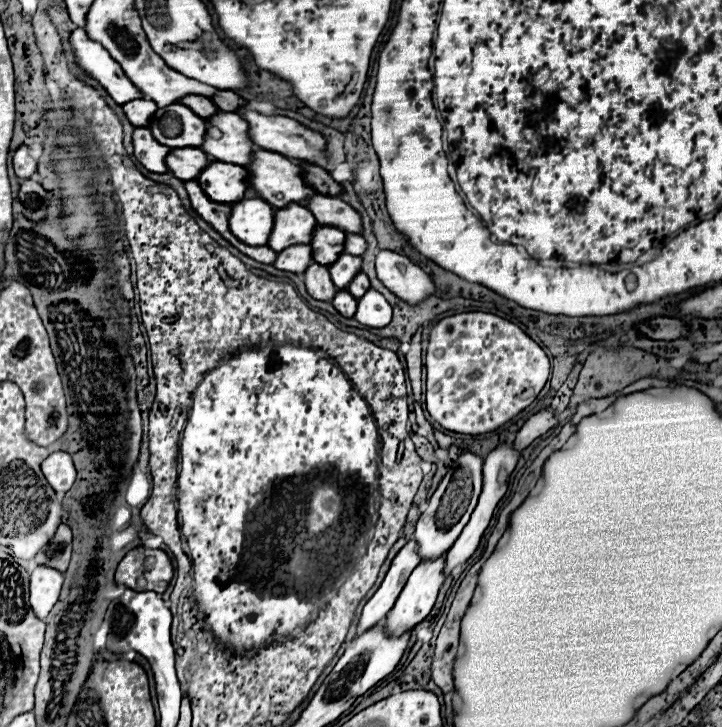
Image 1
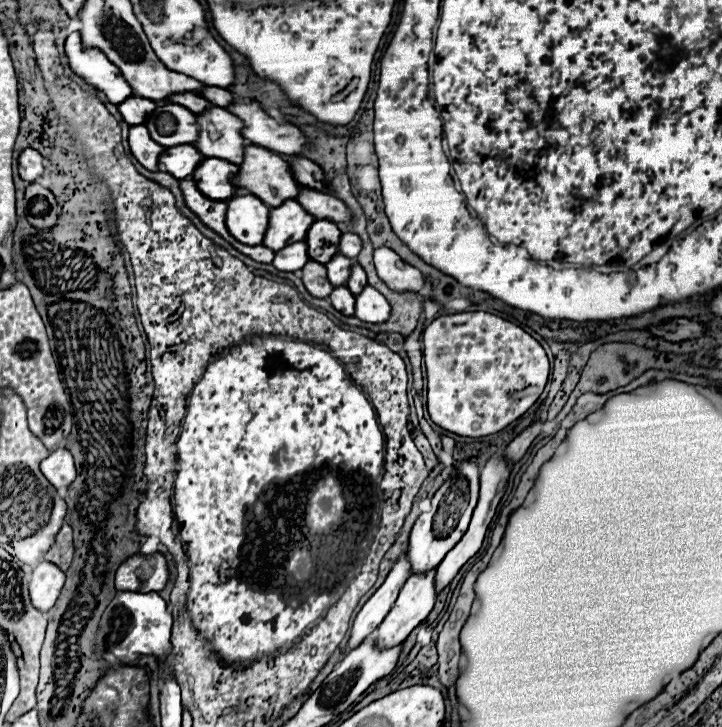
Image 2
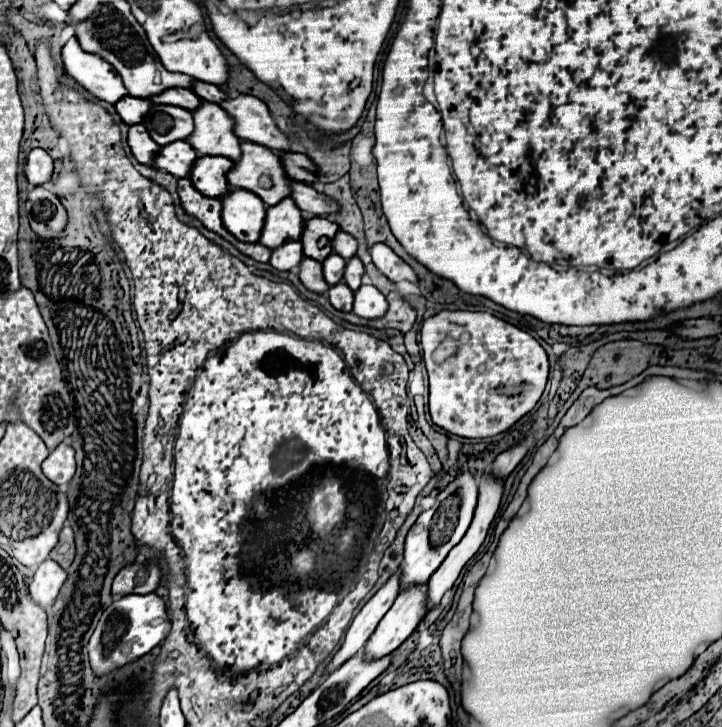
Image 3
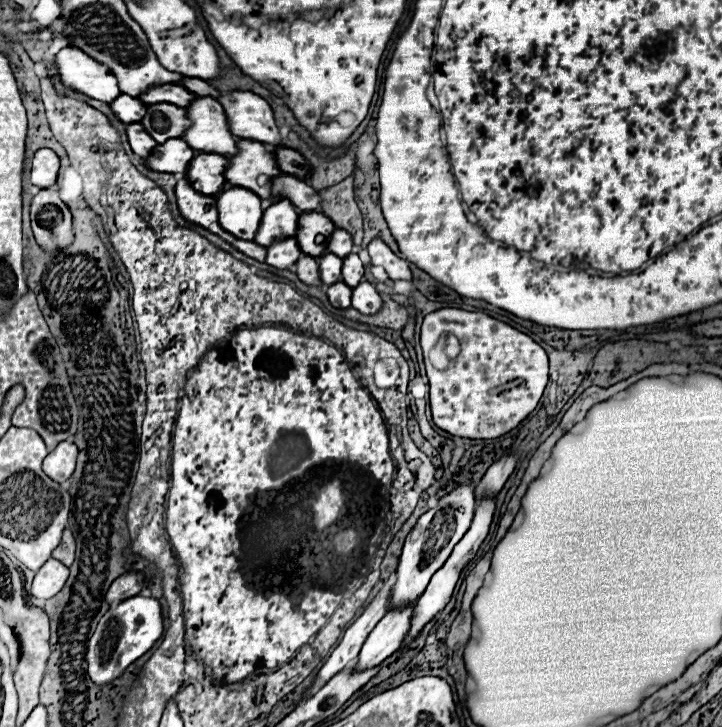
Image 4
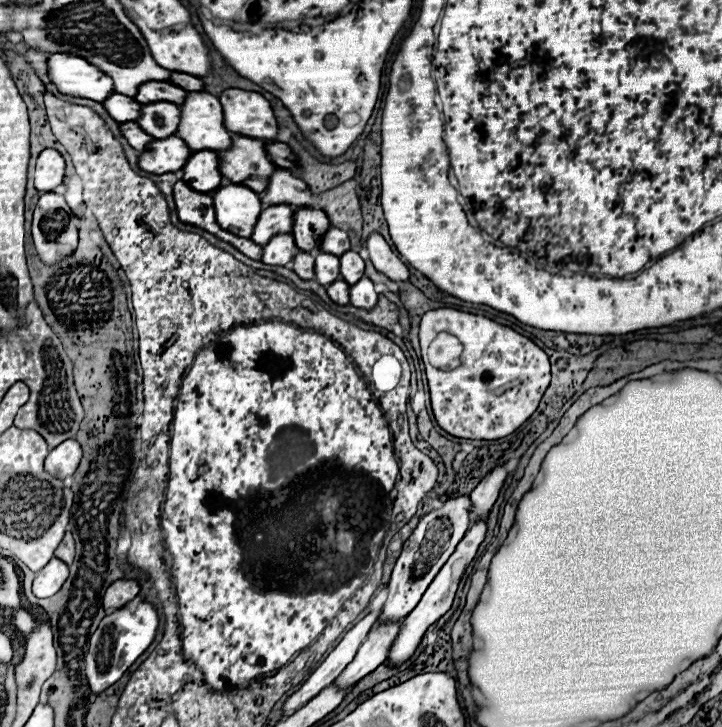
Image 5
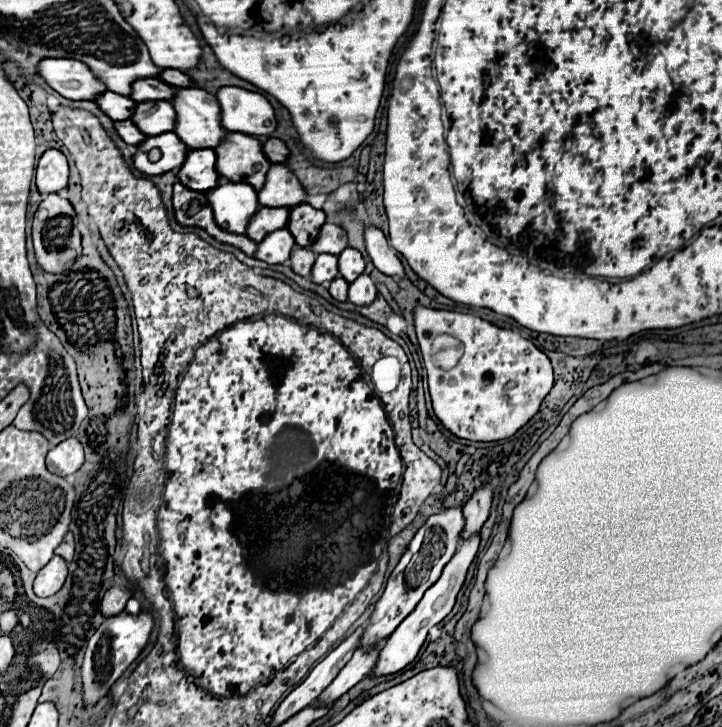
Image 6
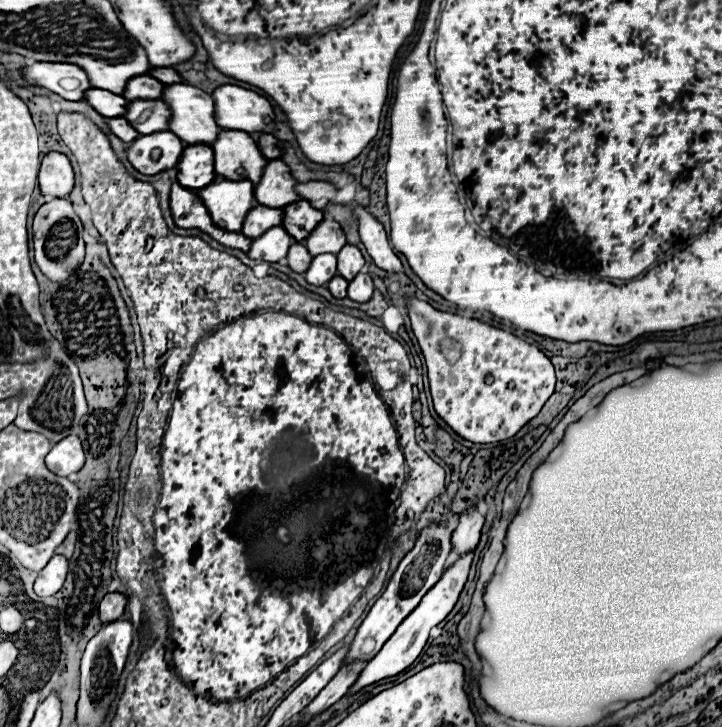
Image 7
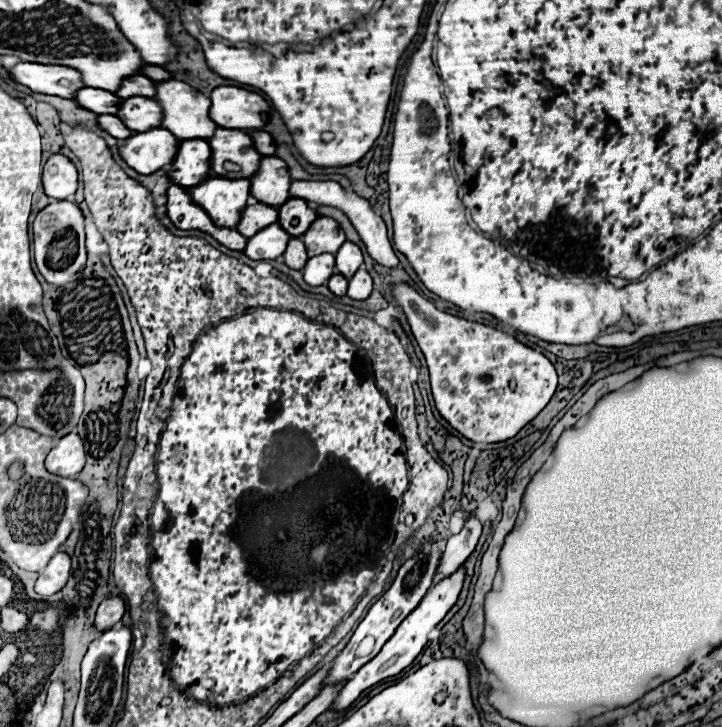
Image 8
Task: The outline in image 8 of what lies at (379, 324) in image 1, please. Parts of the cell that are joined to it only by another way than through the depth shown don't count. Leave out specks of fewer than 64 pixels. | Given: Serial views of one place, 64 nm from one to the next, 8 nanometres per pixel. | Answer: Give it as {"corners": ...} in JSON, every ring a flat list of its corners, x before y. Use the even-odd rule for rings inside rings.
{"corners":[[360,268,350,280,348,280,348,296,354,300,364,300,372,292,372,276]]}

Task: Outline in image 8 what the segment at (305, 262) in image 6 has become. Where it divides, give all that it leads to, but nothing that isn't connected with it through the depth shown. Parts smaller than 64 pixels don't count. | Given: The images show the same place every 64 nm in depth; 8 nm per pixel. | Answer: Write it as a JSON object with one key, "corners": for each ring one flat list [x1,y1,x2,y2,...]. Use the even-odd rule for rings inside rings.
{"corners":[[292,236,292,238,288,240,288,248,286,248,286,252,282,254,282,258,284,258,284,262,286,262,290,268,294,268,294,270,302,270,304,264,306,264,306,260,308,260,304,242,302,242,300,238]]}

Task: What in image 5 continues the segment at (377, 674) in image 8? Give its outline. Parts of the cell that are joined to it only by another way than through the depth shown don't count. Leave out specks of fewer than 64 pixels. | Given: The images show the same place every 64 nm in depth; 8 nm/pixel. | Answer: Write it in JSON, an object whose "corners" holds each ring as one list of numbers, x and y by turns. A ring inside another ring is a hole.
{"corners":[[480,520,480,524,474,524,474,526,466,532,464,540,460,540,460,544,456,546,456,552,450,556,448,564,444,564,444,568,438,572,436,580,432,580,432,584,430,584,428,590,424,592,420,604,402,620,400,630,398,630,398,636,396,636,396,640,392,642,392,646,390,646,390,650,388,650,388,658,386,658,386,666,388,666,388,668,396,668,396,666,404,664,406,660,410,660,412,654,416,652,418,644,422,642,422,636,426,634,426,630,428,630,432,624,436,624,436,622,452,608,452,602,454,602,458,584,460,584,460,580,462,580,468,564,474,560,474,556,476,556,476,552,478,552,478,546,482,544,484,536,486,536,486,520]]}

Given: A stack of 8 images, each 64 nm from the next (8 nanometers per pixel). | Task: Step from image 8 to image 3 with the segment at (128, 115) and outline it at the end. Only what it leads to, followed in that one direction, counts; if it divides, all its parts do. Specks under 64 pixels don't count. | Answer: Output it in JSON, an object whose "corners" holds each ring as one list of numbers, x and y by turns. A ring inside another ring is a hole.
{"corners":[[154,104,144,116,142,124,148,128,152,140,156,140,160,146,176,140,186,140,194,128,192,112,170,104]]}

